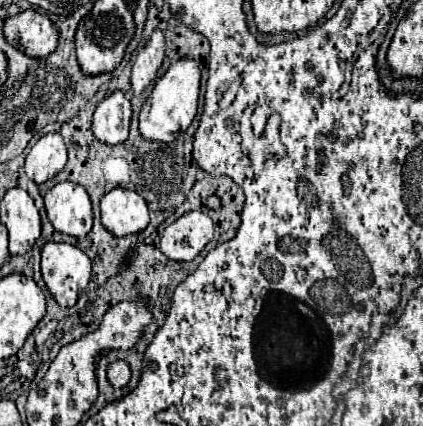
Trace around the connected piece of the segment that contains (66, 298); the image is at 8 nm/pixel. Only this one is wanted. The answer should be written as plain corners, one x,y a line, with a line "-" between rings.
46,243
42,249
42,279
60,307
76,305
90,283
92,261
68,243

